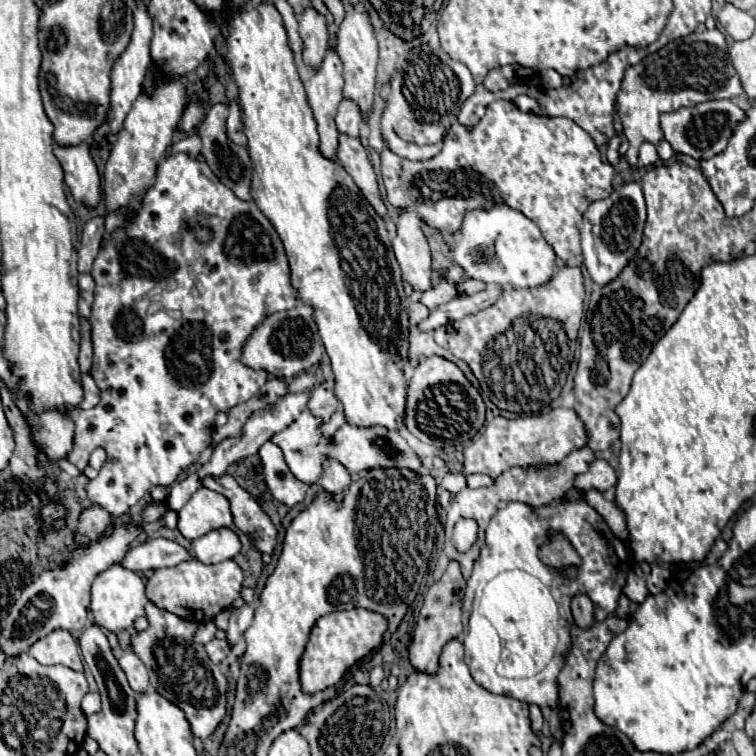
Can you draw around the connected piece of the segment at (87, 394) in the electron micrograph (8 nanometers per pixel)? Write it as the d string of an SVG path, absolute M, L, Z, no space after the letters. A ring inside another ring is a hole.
M82 373L82 387L84 387L84 399L80 401L78 407L80 409L90 409L100 401L100 391L98 391L98 387L96 387L96 383L94 383L90 373L88 375Z

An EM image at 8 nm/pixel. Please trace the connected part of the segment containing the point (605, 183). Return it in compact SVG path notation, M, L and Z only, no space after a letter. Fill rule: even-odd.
M502 99L490 103L486 115L474 127L452 123L444 135L442 151L432 159L408 161L392 153L388 147L382 151L382 179L388 193L386 197L396 209L410 209L418 213L422 221L440 233L454 233L458 231L466 211L474 207L488 209L494 203L506 201L506 205L518 209L540 227L546 243L562 261L580 253L582 215L592 201L604 199L612 193L612 175L614 167L600 159L600 151L592 137L572 119L522 113L512 101Z

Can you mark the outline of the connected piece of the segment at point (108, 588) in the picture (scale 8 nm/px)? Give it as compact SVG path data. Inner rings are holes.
M112 565L110 569L102 571L94 583L92 583L92 601L90 611L94 615L96 625L108 629L108 631L124 631L134 625L138 617L144 615L144 605L148 603L148 597L144 593L144 581L138 573L124 569L122 565Z

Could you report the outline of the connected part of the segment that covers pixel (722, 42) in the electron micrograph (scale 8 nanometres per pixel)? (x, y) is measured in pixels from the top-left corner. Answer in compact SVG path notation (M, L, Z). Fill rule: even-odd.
M718 29L704 33L690 33L688 37L680 37L670 41L660 51L646 55L640 63L628 67L624 71L622 87L618 91L618 117L624 127L624 135L630 141L630 149L626 151L626 161L634 167L638 163L638 149L642 143L658 145L664 139L660 129L660 113L676 111L682 105L698 105L710 99L736 99L742 95L742 85L738 73L732 67L728 57L728 45L724 35Z

